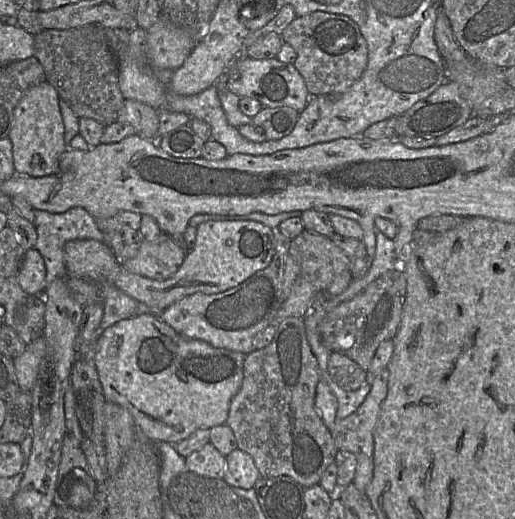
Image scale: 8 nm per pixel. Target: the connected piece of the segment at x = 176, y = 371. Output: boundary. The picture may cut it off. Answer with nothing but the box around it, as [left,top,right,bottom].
[95,313,245,445]

